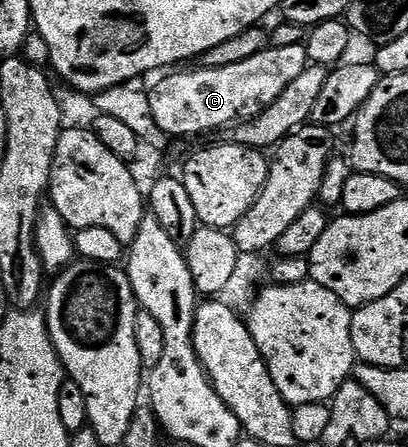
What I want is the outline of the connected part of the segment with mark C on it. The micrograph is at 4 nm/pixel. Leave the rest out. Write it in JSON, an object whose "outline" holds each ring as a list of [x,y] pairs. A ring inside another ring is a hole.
{"outline":[[[302,44],[288,45],[282,48],[268,46],[264,51],[255,53],[255,57],[247,57],[247,61],[239,61],[239,65],[223,65],[222,67],[201,67],[197,71],[181,71],[169,73],[166,79],[152,84],[150,95],[151,114],[156,125],[168,135],[205,135],[208,131],[221,131],[243,122],[245,119],[254,119],[263,109],[303,73],[303,69],[310,66],[309,55]]]}

